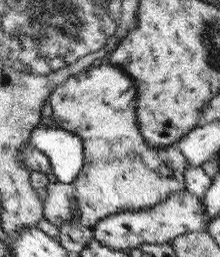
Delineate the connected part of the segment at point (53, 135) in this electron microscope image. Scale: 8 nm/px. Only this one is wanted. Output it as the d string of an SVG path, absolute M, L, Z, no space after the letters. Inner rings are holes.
M38 124L29 133L28 142L48 157L57 181L69 184L77 177L83 163L83 149L75 133Z

